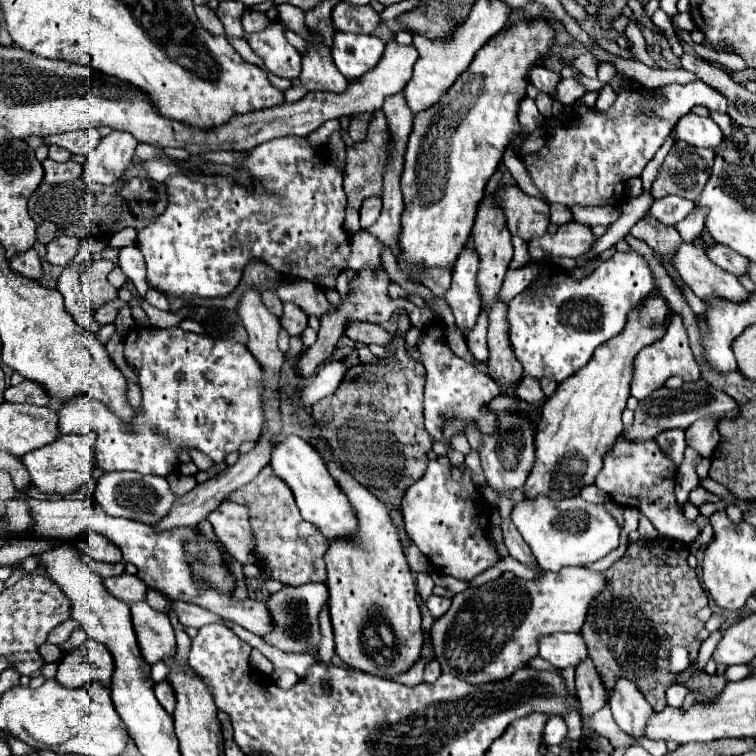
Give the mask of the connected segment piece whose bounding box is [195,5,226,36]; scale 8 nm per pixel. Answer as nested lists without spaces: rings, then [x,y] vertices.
[[[197,5],[197,7],[195,7],[195,11],[197,11],[197,17],[199,17],[201,25],[203,25],[203,27],[205,27],[209,33],[226,36],[225,31],[223,31],[221,21],[217,19],[217,15],[215,15],[215,13],[213,13],[209,7],[201,7],[201,5]]]

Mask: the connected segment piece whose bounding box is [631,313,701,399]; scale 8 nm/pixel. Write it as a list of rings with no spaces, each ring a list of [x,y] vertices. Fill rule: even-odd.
[[[673,313],[669,317],[669,325],[667,325],[665,335],[659,341],[643,347],[639,351],[639,355],[635,357],[633,365],[635,365],[635,369],[633,369],[635,375],[633,375],[633,381],[631,381],[631,395],[635,399],[643,399],[653,389],[659,389],[667,381],[667,377],[679,375],[684,382],[689,382],[699,379],[701,375],[699,365],[695,361],[693,353],[691,353],[691,347],[689,347],[689,339],[687,339],[687,331],[683,327],[683,319],[677,313]]]

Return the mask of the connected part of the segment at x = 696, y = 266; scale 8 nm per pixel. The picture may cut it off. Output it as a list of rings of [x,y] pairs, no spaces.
[[[681,243],[671,257],[671,265],[703,301],[711,301],[715,297],[743,301],[747,297],[747,291],[733,273],[715,265],[711,259],[707,259],[707,255],[703,255],[701,249],[689,243]]]

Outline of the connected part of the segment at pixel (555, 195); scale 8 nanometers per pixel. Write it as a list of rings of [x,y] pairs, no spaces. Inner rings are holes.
[[[699,79],[687,85],[665,85],[663,89],[659,89],[659,95],[657,89],[645,89],[639,93],[623,91],[617,95],[615,105],[611,105],[607,111],[589,109],[583,117],[577,119],[579,125],[555,125],[543,149],[531,155],[523,155],[521,161],[547,203],[561,203],[567,207],[615,205],[615,195],[621,195],[625,191],[625,181],[629,177],[641,175],[643,167],[665,143],[677,121],[697,105],[727,113],[727,97]],[[645,97],[657,101],[657,117],[653,119],[647,119],[639,111],[639,99]]]

